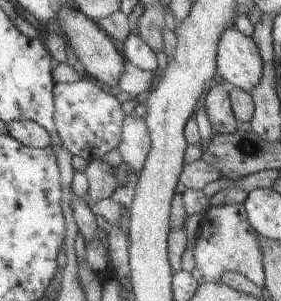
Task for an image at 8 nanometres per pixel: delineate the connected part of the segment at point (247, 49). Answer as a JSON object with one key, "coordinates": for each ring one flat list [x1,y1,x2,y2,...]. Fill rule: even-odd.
{"coordinates":[[234,26,226,28,217,45,217,73,249,94,260,83,263,61,256,43]]}

